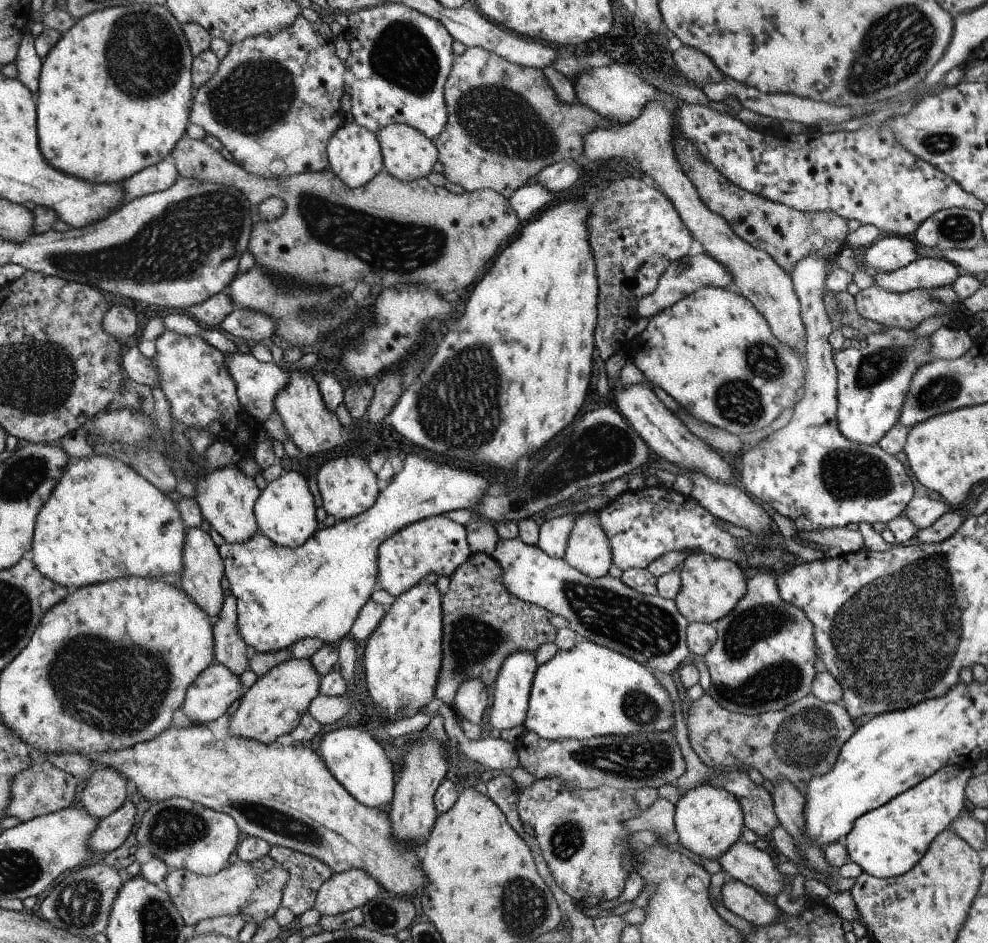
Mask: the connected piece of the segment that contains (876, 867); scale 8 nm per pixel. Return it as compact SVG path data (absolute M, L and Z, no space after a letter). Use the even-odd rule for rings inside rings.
M945 765L934 775L922 780L896 798L892 798L892 801L859 817L852 831L843 839L850 860L860 866L865 874L878 879L895 878L913 870L928 851L934 838L948 829L951 823L964 813L965 789L972 776L971 766L964 768L958 765Z

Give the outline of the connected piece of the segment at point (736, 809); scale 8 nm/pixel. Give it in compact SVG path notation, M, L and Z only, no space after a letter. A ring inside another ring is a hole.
M701 784L686 791L675 805L675 840L700 858L716 861L742 840L743 813L738 800L726 790Z

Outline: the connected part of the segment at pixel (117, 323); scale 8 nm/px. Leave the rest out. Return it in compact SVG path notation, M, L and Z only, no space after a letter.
M126 304L112 306L105 313L104 330L114 339L122 342L134 342L134 334L138 330L138 320L134 310Z

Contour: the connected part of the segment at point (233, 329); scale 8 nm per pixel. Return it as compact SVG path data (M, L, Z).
M236 307L226 316L218 330L233 340L256 344L268 340L275 332L275 323L264 314Z

